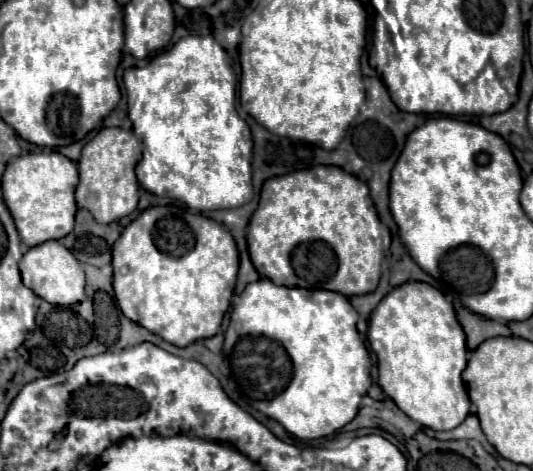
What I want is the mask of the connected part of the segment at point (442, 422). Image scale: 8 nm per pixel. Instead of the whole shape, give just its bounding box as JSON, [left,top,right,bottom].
[368,281,470,431]

